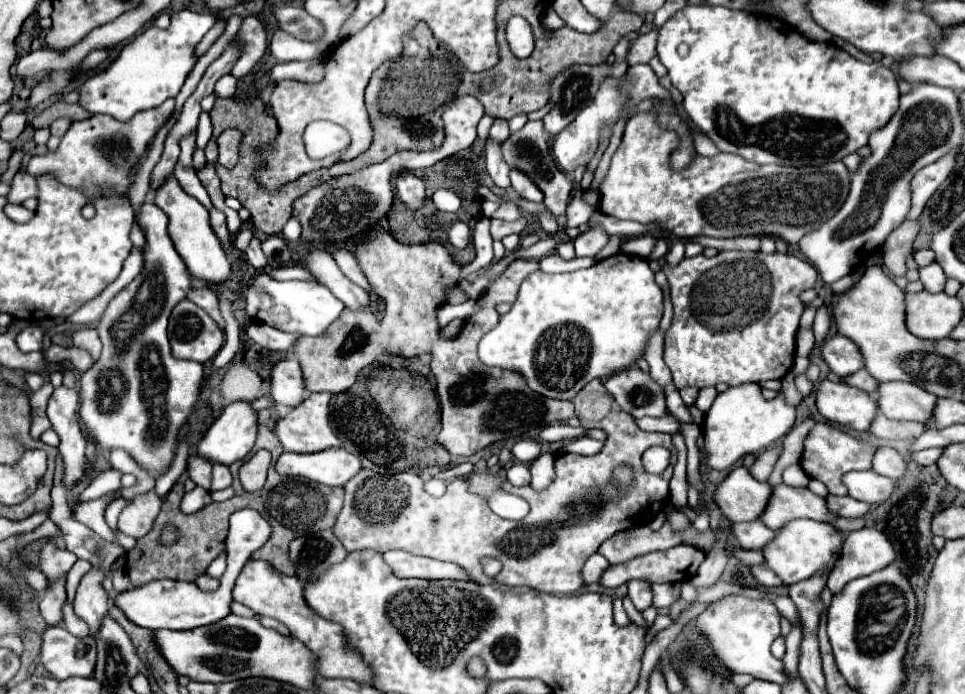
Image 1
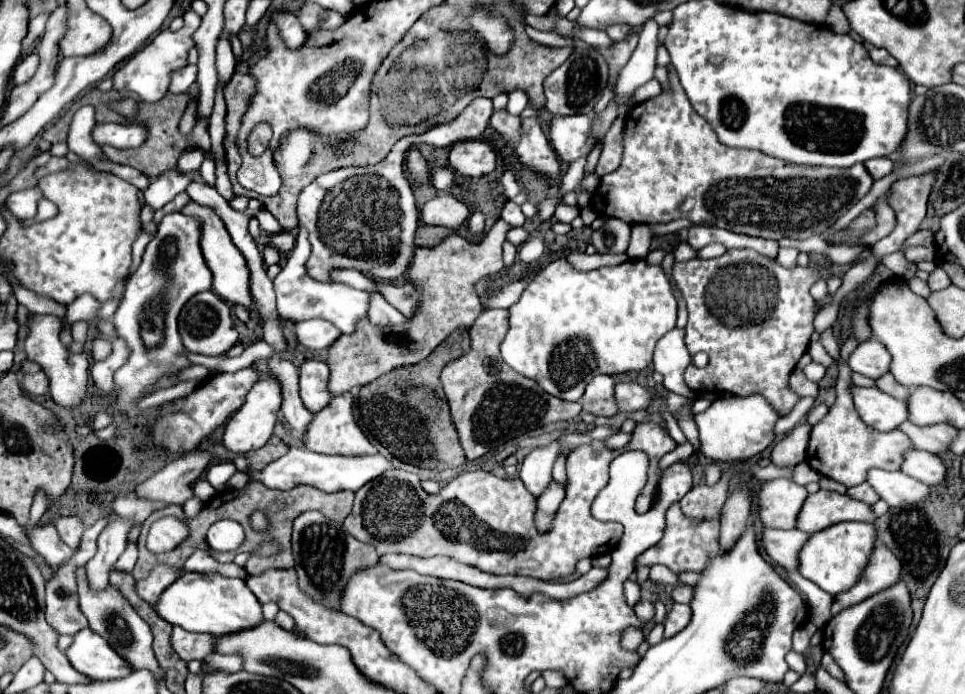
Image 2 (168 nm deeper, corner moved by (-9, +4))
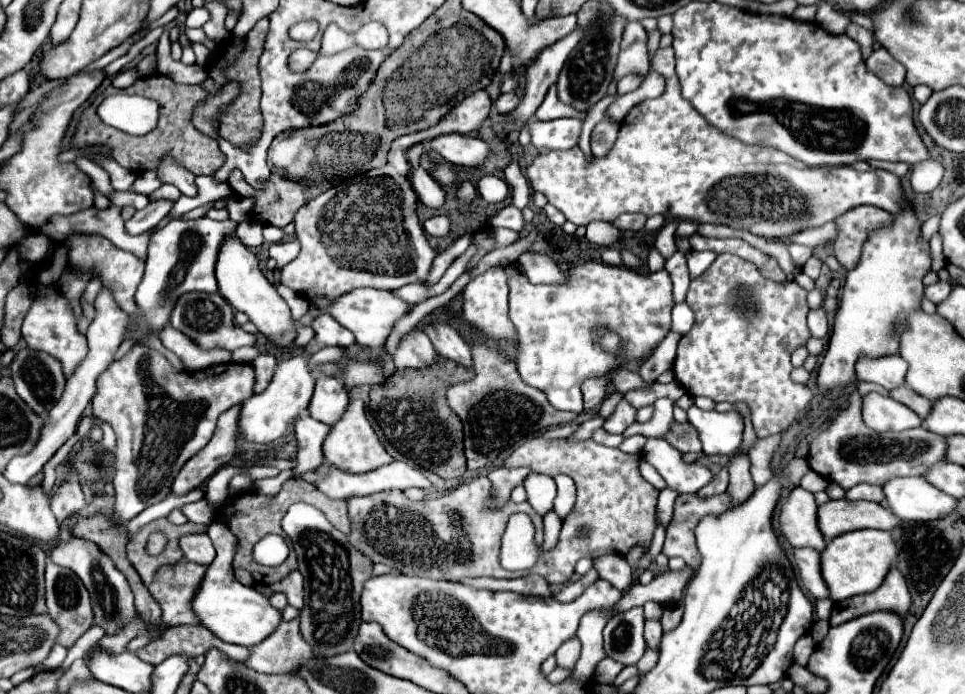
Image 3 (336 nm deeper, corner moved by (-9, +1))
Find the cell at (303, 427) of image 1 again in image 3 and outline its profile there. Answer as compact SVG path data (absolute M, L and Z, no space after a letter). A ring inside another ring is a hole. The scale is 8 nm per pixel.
M361 399L351 401L345 415L331 427L325 445L323 445L325 459L333 463L337 469L347 473L369 473L373 469L379 469L381 465L387 465L393 461L393 457L385 451L381 445L377 433L373 431L367 415L365 415L365 403Z

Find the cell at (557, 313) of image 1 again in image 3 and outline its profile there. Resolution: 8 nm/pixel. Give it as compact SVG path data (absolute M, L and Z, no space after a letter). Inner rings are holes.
M597 261L579 263L575 269L575 283L569 285L533 285L527 283L527 277L519 269L519 265L507 267L509 273L509 317L517 327L519 333L519 347L517 347L517 371L521 379L541 389L549 403L555 409L561 411L573 411L583 413L583 397L581 397L581 383L591 377L607 375L619 361L601 351L595 343L595 327L607 327L615 331L623 345L625 345L625 361L641 359L649 355L661 339L671 329L671 309L673 309L673 295L671 295L671 277L665 269L651 273L651 275L639 275L637 271L631 271L627 267L613 267Z

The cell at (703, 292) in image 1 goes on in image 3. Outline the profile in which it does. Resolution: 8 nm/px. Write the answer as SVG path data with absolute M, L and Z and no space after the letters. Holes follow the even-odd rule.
M717 255L711 267L691 281L687 305L695 313L693 329L681 337L677 357L673 363L675 379L685 387L691 397L709 397L711 401L745 403L751 411L751 421L757 437L769 437L785 431L793 419L809 405L813 391L791 379L791 353L795 347L805 345L811 337L807 327L807 291L793 283L775 283L765 279L755 265L737 255Z

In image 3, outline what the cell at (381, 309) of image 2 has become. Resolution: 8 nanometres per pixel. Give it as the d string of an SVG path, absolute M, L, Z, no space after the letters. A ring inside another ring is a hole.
M423 331L407 333L391 351L391 359L397 369L425 369L437 365L441 361L439 357L441 355L433 349L433 343Z

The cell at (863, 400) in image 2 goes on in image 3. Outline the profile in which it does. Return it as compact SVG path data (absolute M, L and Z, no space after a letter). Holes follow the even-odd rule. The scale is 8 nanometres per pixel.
M869 393L863 397L863 421L873 431L905 431L923 423L917 413L913 413L907 405L893 401L891 397L883 397L879 393Z

